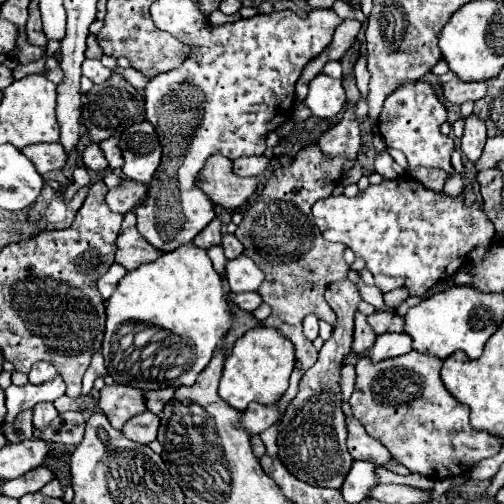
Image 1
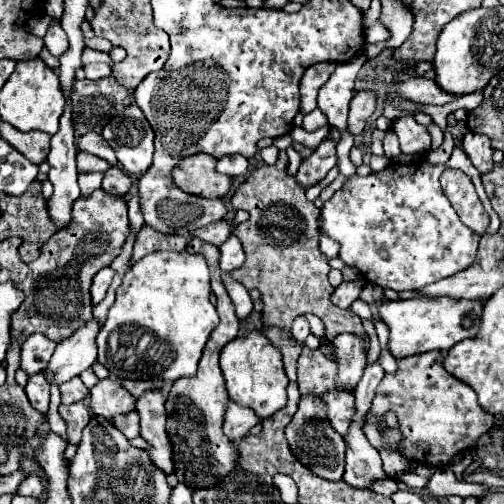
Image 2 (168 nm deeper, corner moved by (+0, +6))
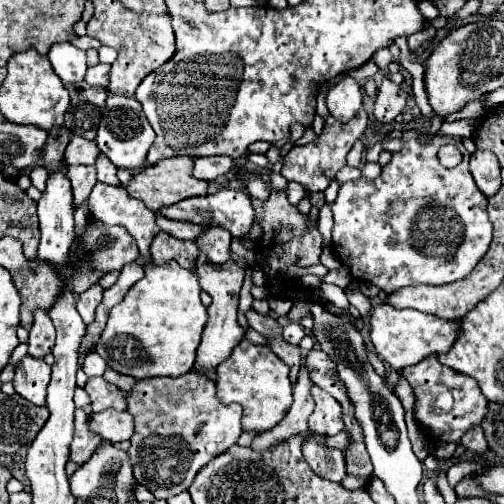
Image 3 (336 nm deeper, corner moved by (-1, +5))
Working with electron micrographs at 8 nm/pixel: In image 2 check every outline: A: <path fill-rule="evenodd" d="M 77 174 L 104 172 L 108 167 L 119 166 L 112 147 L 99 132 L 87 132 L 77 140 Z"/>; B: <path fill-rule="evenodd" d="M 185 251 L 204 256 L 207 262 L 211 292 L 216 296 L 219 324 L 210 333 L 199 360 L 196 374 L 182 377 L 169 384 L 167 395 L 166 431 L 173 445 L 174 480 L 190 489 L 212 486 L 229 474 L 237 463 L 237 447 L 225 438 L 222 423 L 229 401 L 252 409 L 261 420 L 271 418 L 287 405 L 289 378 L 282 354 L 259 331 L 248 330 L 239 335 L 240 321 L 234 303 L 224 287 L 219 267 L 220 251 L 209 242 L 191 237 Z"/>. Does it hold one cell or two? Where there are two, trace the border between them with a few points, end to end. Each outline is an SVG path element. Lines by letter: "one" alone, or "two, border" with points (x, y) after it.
A: two, border (79, 153), (91, 153), (103, 159), (109, 166)
B: two, border (238, 336), (231, 339), (221, 349), (218, 357), (225, 390), (230, 400)

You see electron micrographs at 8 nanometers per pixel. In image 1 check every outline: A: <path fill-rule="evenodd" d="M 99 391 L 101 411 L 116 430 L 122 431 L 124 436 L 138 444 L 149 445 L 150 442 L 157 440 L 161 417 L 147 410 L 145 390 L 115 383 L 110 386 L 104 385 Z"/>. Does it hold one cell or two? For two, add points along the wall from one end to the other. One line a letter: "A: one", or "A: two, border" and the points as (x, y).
A: two, border (146, 410), (134, 415), (123, 426), (122, 430)

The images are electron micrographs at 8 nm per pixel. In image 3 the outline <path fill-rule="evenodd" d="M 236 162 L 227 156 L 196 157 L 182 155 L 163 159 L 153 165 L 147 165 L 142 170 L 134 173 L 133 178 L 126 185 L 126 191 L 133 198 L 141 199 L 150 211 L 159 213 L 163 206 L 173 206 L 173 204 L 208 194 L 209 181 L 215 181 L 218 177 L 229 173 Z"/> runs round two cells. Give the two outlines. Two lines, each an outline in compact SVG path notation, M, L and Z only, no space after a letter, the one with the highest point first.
M187 155L170 157L163 159L153 165L147 165L142 170L134 173L133 178L126 185L126 191L133 198L141 199L150 211L159 213L163 206L173 206L173 204L208 194L209 182L204 179L197 179L193 176L194 158Z
M208 156L194 158L193 176L205 181L215 181L218 177L229 173L236 162L227 156Z

